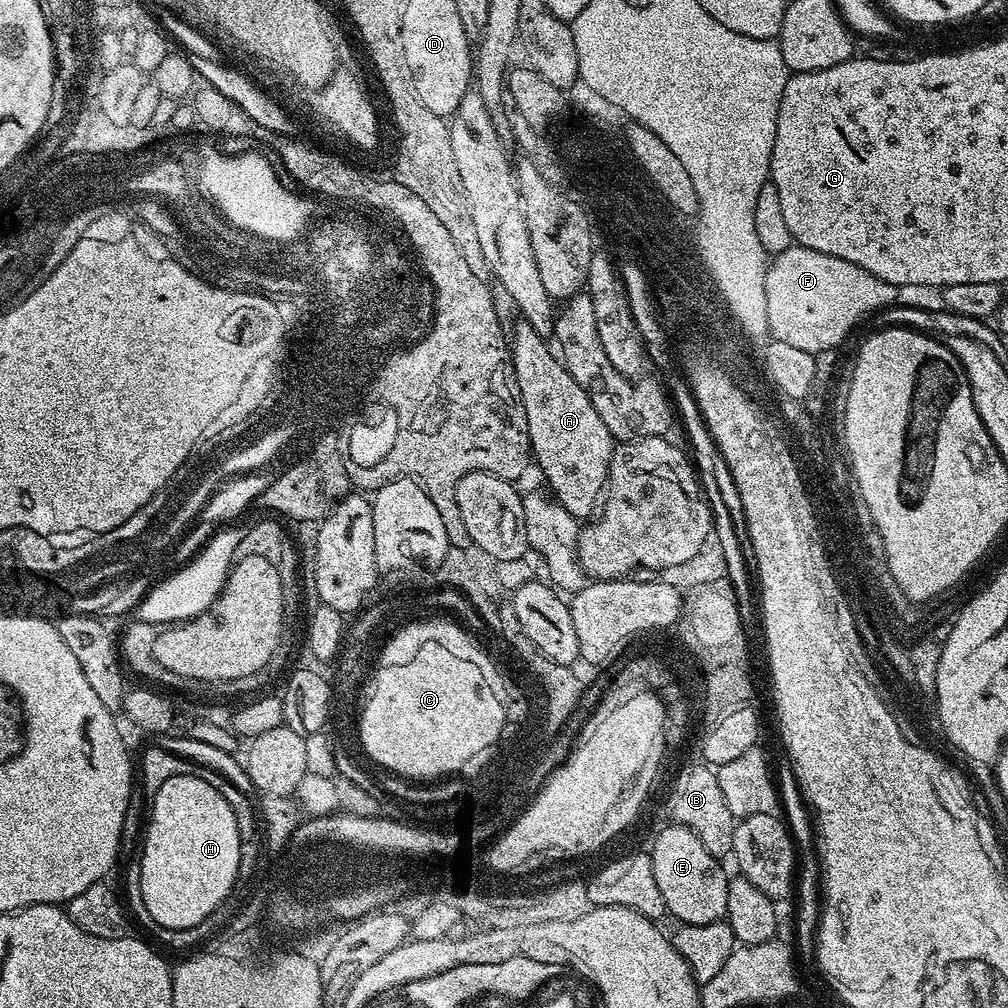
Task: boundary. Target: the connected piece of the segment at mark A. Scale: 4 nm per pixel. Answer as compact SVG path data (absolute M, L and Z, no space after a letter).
M528 323L518 324L517 328L510 332L510 351L520 391L519 398L526 410L528 437L532 443L535 467L537 464L544 471L544 476L552 487L550 492L554 500L572 517L591 517L597 511L606 492L608 467L614 451L612 435L610 430L606 430L606 422L598 418L598 410L594 410L594 402L590 402L586 390L578 386L578 382L574 382L568 369L564 367L563 359L559 355L552 356L551 350L548 349L549 341L538 334L538 330L534 330L534 327Z

